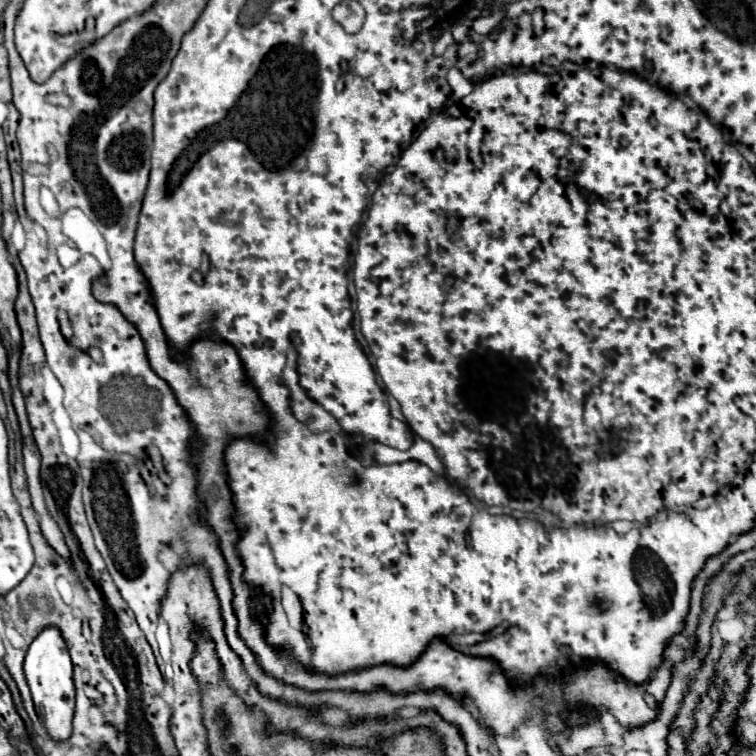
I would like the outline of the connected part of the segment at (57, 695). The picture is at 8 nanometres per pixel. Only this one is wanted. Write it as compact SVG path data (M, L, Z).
M48 625L40 631L40 635L32 641L30 649L26 651L24 659L24 675L28 681L28 687L32 691L34 707L38 717L44 721L44 727L48 729L50 737L56 741L64 741L72 733L72 717L74 717L74 677L72 677L72 659L68 645L54 625Z

